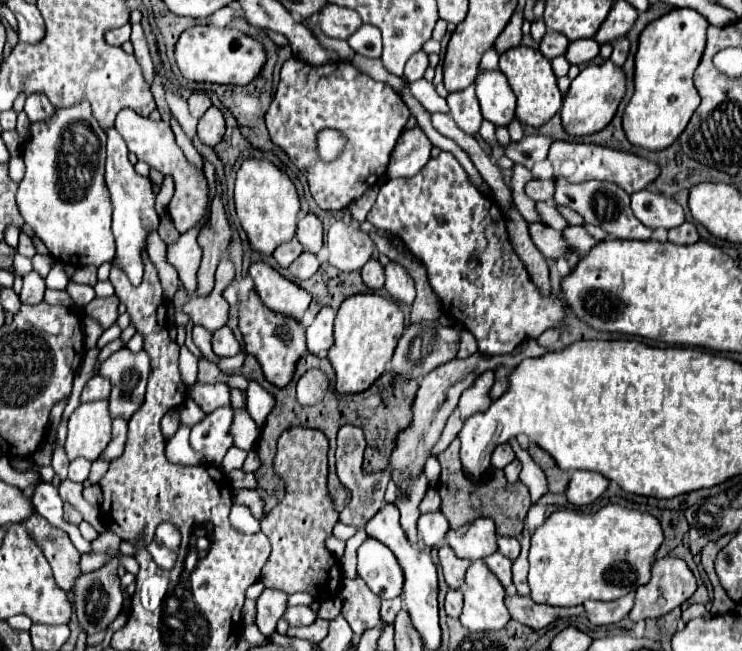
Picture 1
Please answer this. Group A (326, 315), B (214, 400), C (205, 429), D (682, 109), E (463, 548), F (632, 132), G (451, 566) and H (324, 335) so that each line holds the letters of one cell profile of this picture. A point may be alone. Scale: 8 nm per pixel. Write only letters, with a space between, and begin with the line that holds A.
A H
B
C
D F
E
G

